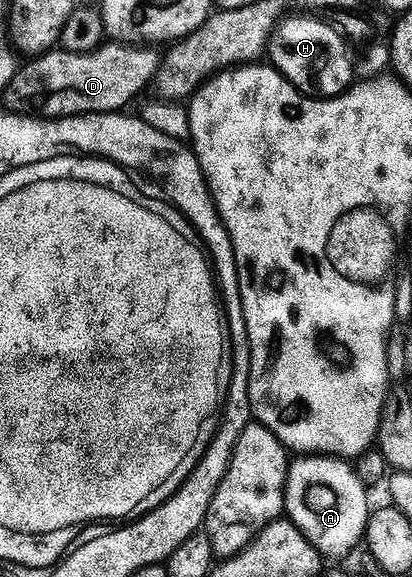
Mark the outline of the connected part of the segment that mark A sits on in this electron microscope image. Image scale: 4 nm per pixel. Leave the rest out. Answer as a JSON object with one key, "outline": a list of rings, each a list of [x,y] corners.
{"outline":[[[302,456],[299,459],[299,462],[298,459],[291,461],[290,474],[286,478],[285,517],[316,547],[319,554],[327,559],[342,558],[358,545],[361,547],[366,537],[366,526],[372,513],[370,498],[366,495],[369,494],[368,487],[358,479],[353,465],[337,456]]]}

